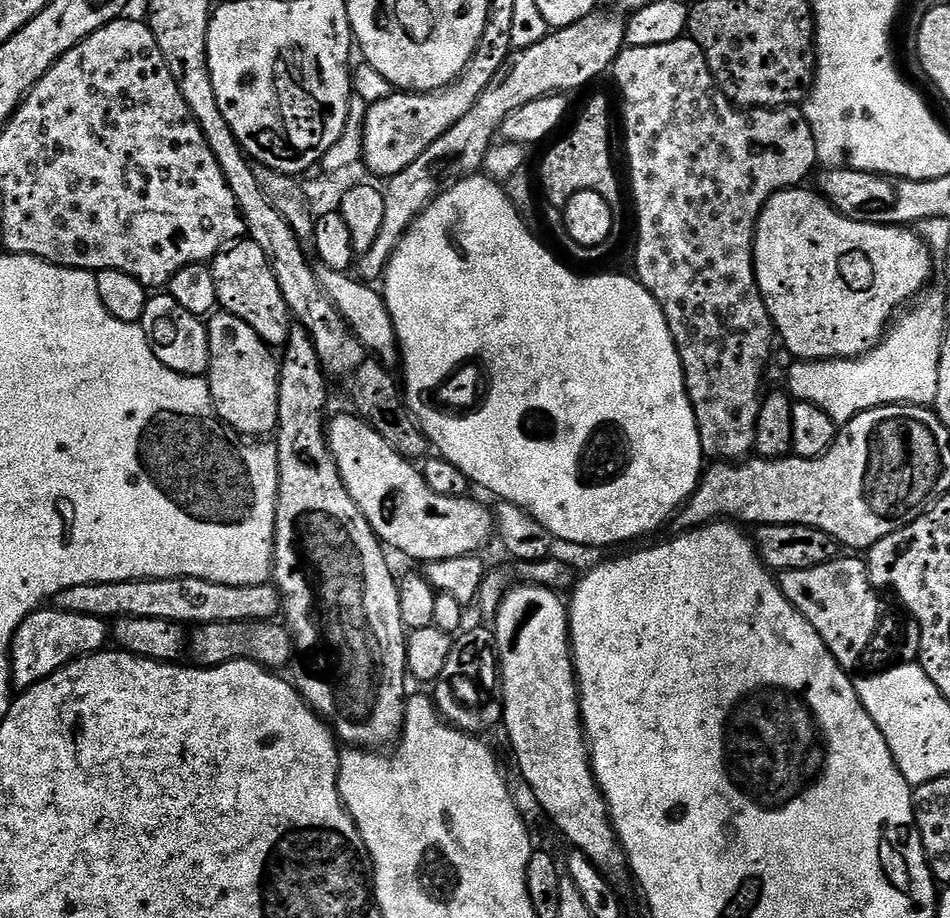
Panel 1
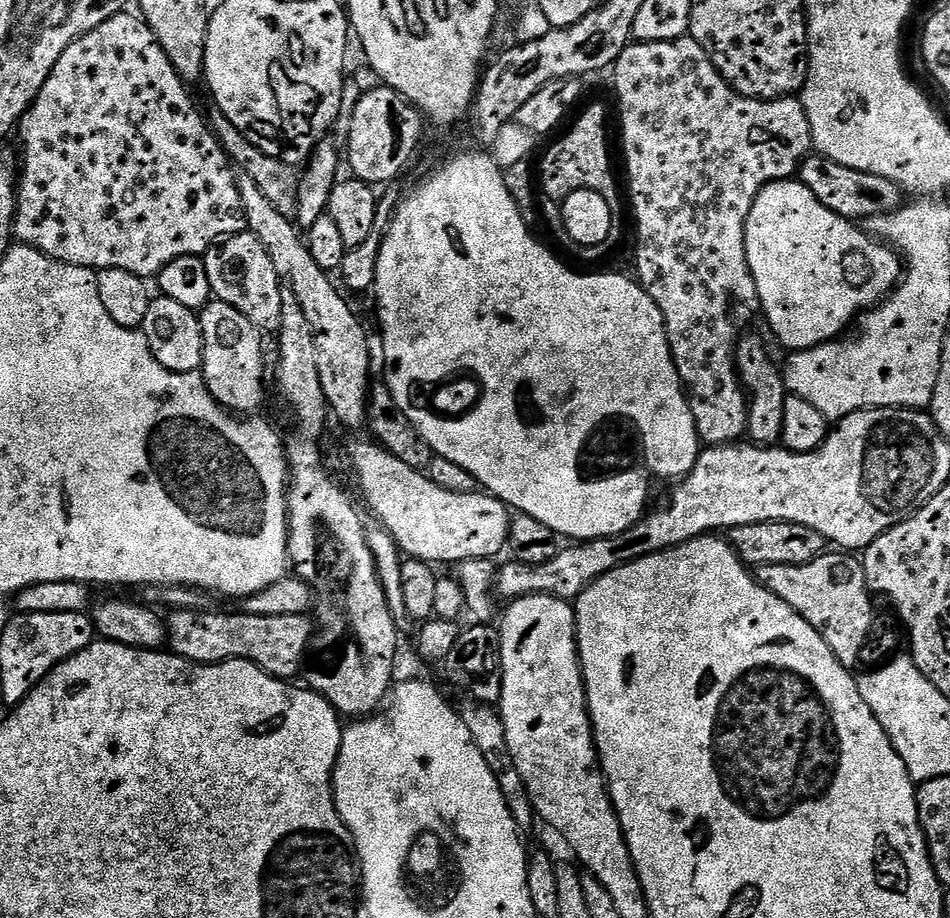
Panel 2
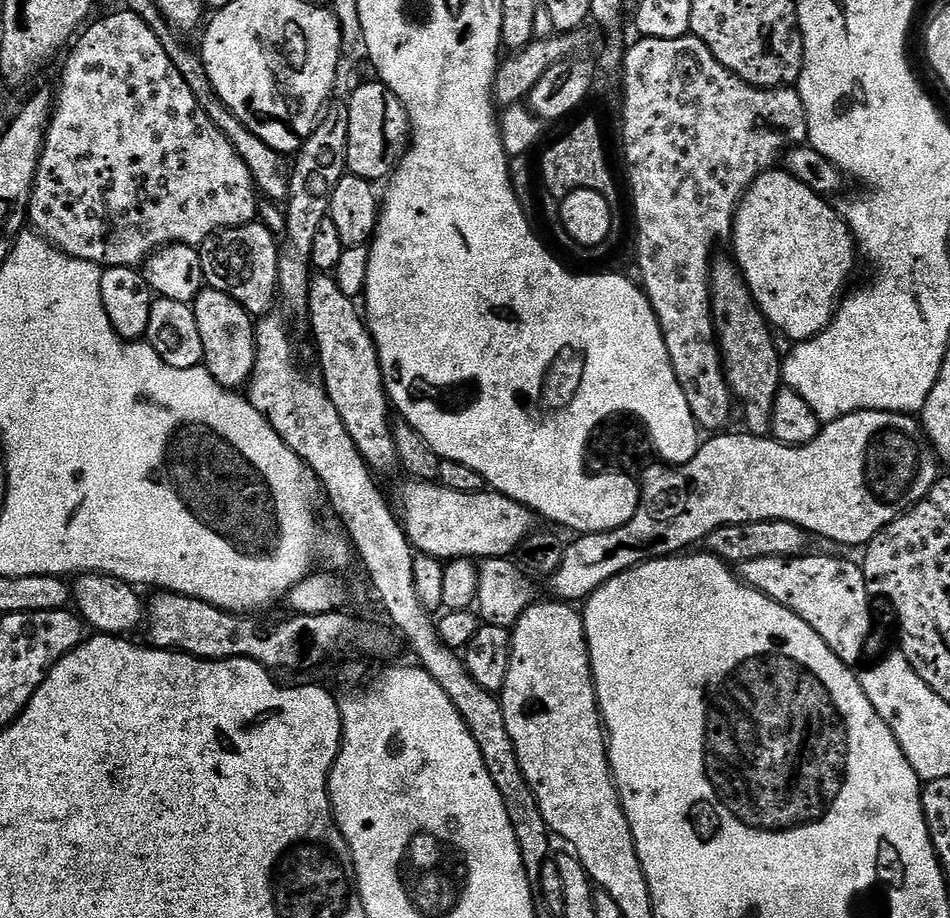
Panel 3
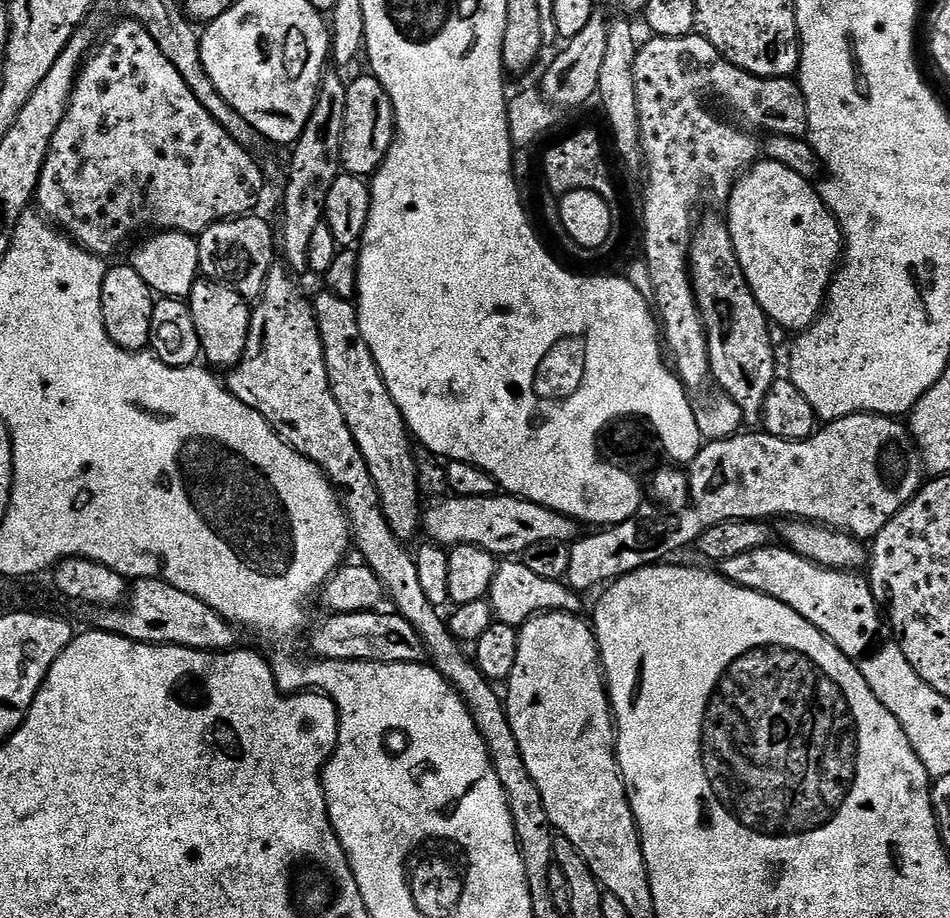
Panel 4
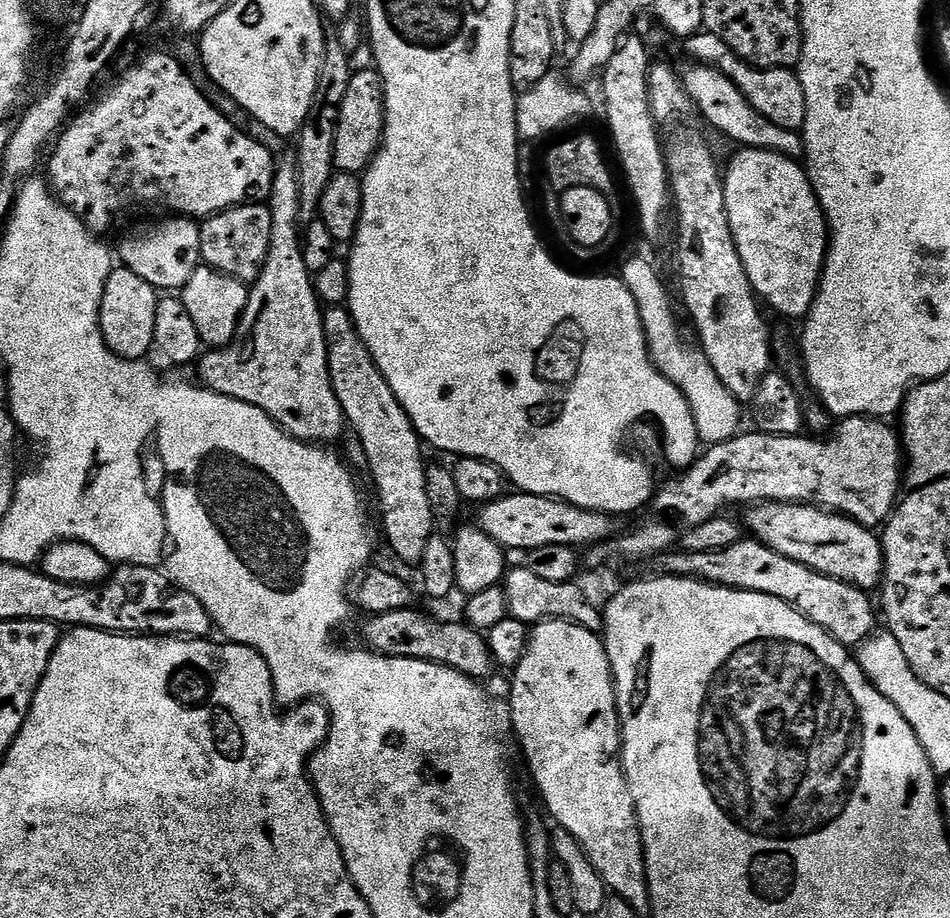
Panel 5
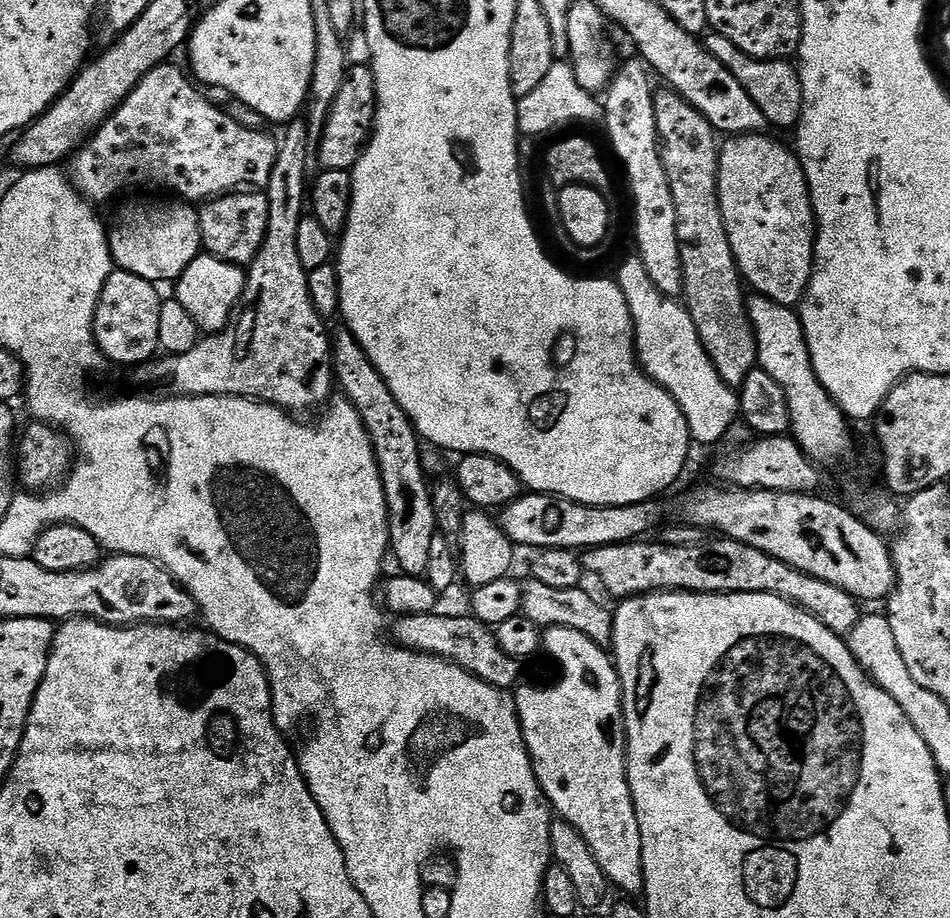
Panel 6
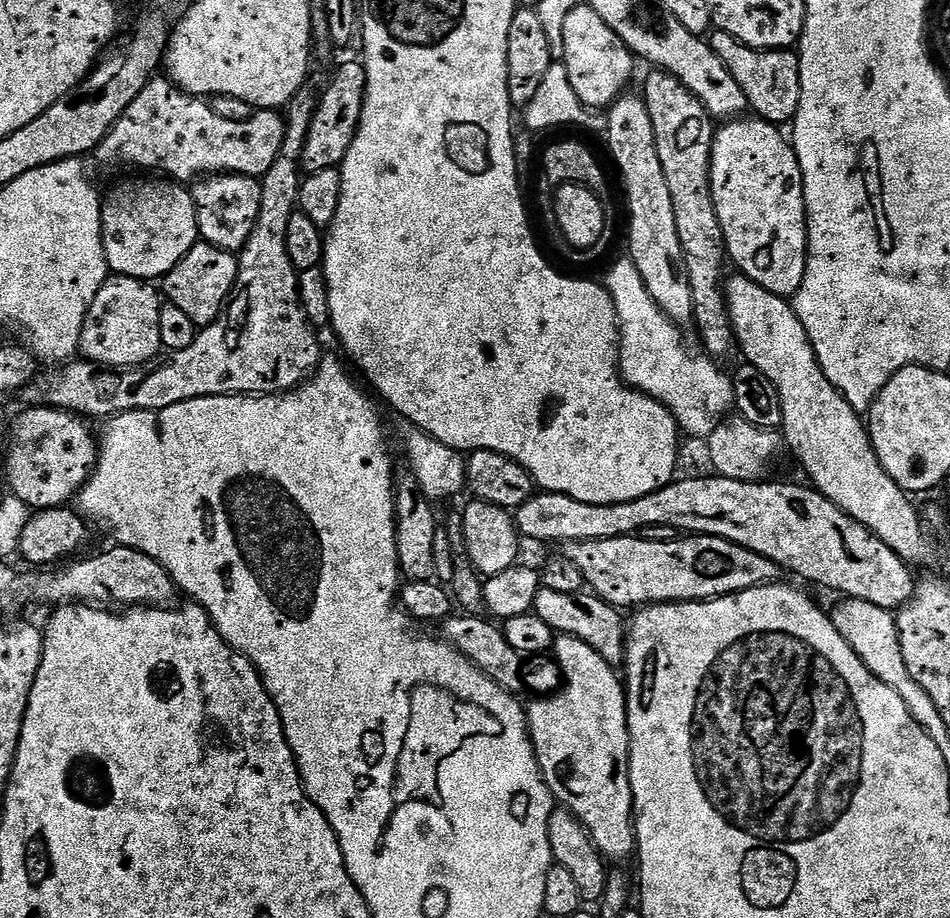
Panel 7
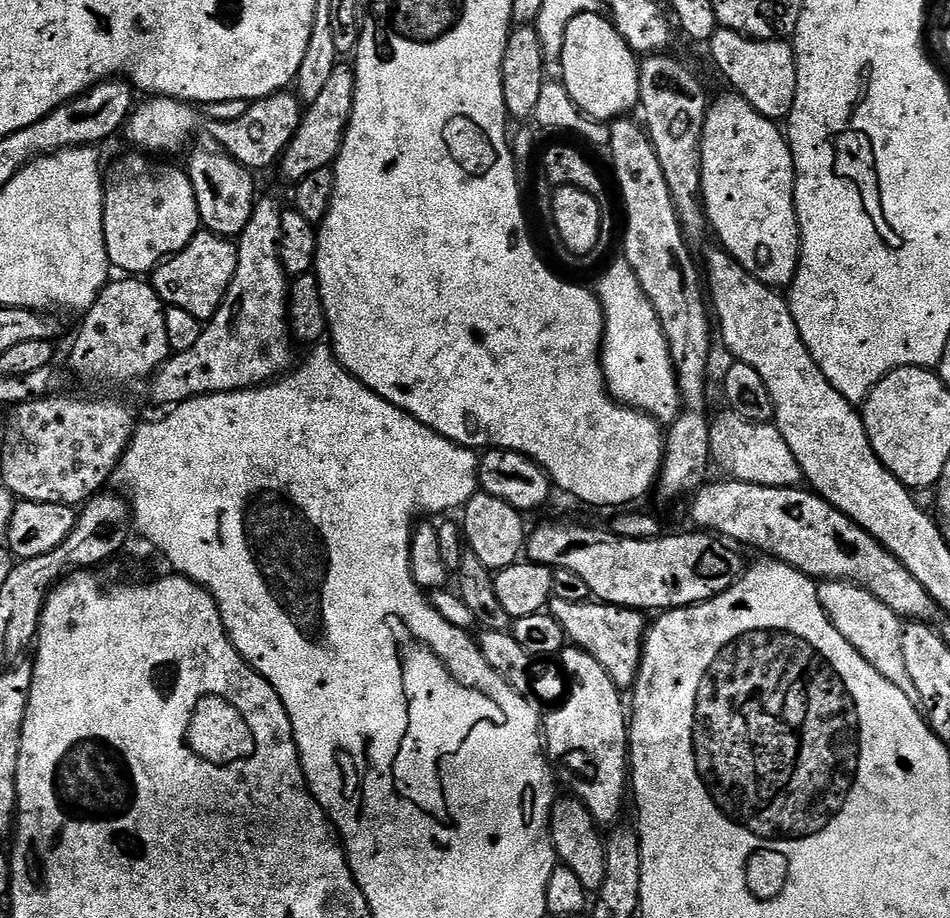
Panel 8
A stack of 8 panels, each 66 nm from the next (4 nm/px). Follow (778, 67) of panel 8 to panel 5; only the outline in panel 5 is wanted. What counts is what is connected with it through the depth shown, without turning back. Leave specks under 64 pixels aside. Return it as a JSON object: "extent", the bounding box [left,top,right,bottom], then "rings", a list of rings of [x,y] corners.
{"extent":[686,30,806,132],"rings":[[[701,30],[696,35],[687,37],[686,44],[688,44],[689,54],[693,56],[691,58],[693,61],[707,64],[708,67],[716,68],[722,74],[726,74],[726,78],[730,78],[730,82],[738,86],[738,90],[750,102],[755,112],[770,118],[770,122],[786,130],[800,132],[803,129],[806,118],[806,94],[802,90],[799,75],[793,69],[755,68],[752,64],[746,63],[741,56],[734,54],[730,46],[722,42],[722,38],[718,38],[713,32],[707,30]]]}

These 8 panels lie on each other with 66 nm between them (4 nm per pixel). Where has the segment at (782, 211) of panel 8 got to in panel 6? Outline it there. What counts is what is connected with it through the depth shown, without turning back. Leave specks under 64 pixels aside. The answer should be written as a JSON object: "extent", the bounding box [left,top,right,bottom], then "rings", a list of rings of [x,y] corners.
{"extent":[716,134,816,306],"rings":[[[757,134],[754,136],[734,136],[725,139],[725,144],[723,141],[718,152],[716,165],[716,193],[720,199],[726,234],[730,238],[730,250],[734,254],[736,267],[740,269],[741,277],[746,281],[747,287],[779,304],[796,306],[804,299],[804,291],[808,289],[808,283],[812,277],[812,253],[816,250],[816,216],[812,212],[812,199],[808,196],[808,183],[804,177],[799,156],[789,145],[787,148],[786,145],[779,144],[778,141],[771,140],[770,137],[771,135],[768,134]]]}

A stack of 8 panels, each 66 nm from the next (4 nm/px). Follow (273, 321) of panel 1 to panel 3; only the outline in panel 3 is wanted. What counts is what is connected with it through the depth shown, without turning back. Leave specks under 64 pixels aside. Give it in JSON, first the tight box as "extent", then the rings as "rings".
{"extent":[199,222,280,318],"rings":[[[253,222],[224,228],[212,236],[207,236],[199,244],[200,261],[202,262],[202,274],[205,285],[214,290],[222,290],[222,294],[230,294],[234,302],[238,302],[247,310],[248,315],[253,318],[263,318],[273,311],[272,303],[278,300],[278,258],[280,250],[277,237],[262,222]]]}

